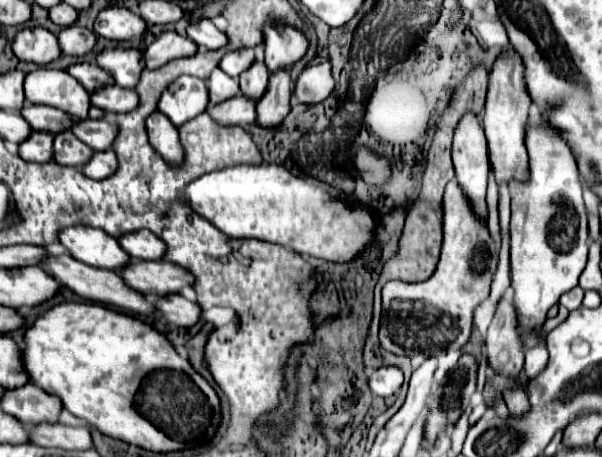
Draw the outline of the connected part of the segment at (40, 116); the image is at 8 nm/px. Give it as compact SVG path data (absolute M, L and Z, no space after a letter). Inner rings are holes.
M24 104L20 114L26 118L26 122L32 126L32 130L60 134L60 132L70 130L74 126L72 114L66 114L66 112L62 112L58 108L52 108L52 106Z

